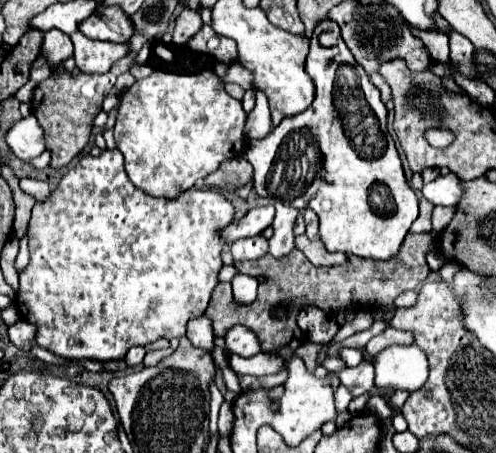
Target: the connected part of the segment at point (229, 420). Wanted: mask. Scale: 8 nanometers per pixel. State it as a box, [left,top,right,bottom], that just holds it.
[218,401,234,437]

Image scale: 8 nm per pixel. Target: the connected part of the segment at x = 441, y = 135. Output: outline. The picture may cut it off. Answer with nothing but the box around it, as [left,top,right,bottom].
[424,127,454,149]

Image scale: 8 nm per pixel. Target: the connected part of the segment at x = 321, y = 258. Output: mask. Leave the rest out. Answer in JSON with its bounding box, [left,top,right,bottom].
[296,235,346,265]

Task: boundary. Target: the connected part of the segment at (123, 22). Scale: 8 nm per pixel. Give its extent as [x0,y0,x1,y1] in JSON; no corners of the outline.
[78,5,134,43]

